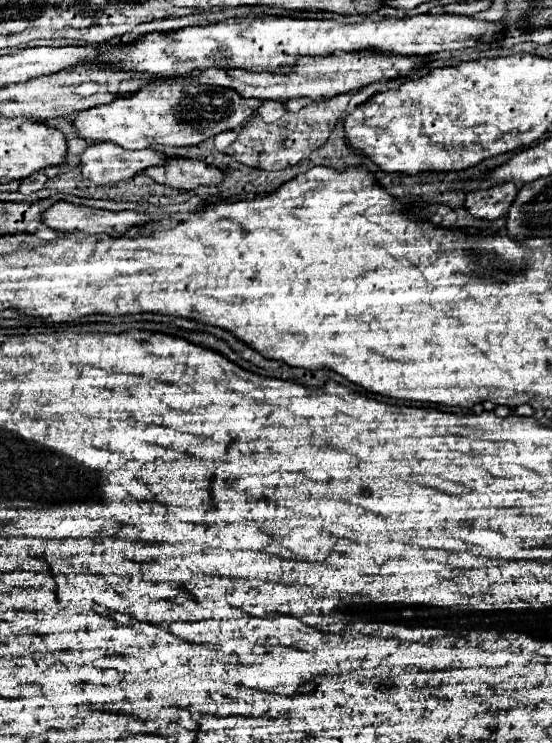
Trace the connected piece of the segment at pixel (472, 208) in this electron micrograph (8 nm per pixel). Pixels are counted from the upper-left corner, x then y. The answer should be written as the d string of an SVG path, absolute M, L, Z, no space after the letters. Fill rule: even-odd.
M512 181L492 185L488 189L474 189L466 193L466 207L472 215L482 219L498 219L508 213L518 189Z

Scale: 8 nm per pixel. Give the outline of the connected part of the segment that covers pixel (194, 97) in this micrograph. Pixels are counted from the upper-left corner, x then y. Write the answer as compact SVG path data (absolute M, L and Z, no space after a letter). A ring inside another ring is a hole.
M156 79L132 95L118 95L108 105L78 111L74 133L88 143L112 141L124 149L146 149L150 145L198 145L222 131L238 131L262 101L240 97L234 89L218 85L194 85L180 79Z

